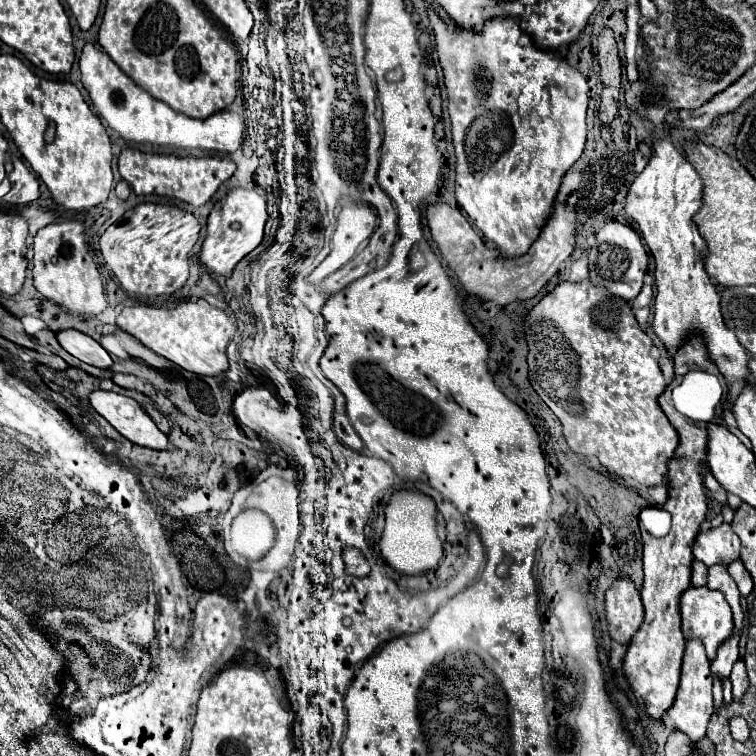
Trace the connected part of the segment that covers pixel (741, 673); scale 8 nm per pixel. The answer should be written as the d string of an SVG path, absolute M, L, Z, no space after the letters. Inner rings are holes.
M736 661L734 669L732 669L732 675L730 675L730 681L732 681L732 693L734 693L734 699L742 699L744 691L748 689L748 675L746 675L744 661Z

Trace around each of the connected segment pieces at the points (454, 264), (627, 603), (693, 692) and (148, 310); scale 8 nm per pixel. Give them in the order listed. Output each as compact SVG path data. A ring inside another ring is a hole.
M566 201L556 203L552 215L548 217L548 223L544 225L540 237L530 247L530 251L522 255L520 259L500 261L498 259L500 253L484 245L484 241L474 231L474 227L468 223L468 219L460 213L460 209L454 209L446 203L434 203L426 211L426 219L428 219L432 239L436 241L448 267L454 269L454 273L458 275L462 289L468 295L476 295L482 301L494 301L498 305L508 305L514 299L536 297L540 289L548 283L548 279L556 275L560 267L566 263L566 259L572 255L576 247L576 231L580 229L576 207L568 205Z
M626 577L614 581L614 585L606 591L604 607L606 607L610 637L626 647L634 637L634 633L640 629L644 619L640 593L636 591L634 583Z
M692 639L686 643L684 651L684 661L682 661L682 675L680 675L680 685L678 685L678 695L668 709L668 717L674 725L674 729L682 731L688 735L692 743L700 741L706 735L706 725L708 719L712 717L712 677L710 677L710 661L706 657L704 645L700 645L698 639Z
M204 299L184 301L176 309L158 309L146 305L124 307L116 317L116 325L136 337L144 347L176 363L184 371L192 371L196 375L220 375L228 369L226 345L236 333L236 325L224 311L212 307Z

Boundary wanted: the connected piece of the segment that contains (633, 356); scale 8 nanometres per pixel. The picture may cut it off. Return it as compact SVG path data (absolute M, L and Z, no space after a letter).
M582 281L582 283L560 283L554 291L550 291L528 315L526 315L526 341L528 341L528 377L530 383L534 387L534 391L540 395L540 399L552 409L552 413L560 419L562 427L564 427L564 437L568 447L578 453L578 455L586 455L586 457L598 457L598 461L608 469L608 473L620 477L620 479L632 479L644 487L658 487L664 481L666 475L666 465L672 459L674 449L678 447L678 435L674 431L674 427L670 425L670 421L664 417L664 413L658 407L658 397L662 395L662 391L666 389L666 381L664 375L658 367L658 361L650 355L652 349L652 341L650 337L638 327L630 305L620 299L620 297L612 297L606 293L606 289L592 285L590 281Z

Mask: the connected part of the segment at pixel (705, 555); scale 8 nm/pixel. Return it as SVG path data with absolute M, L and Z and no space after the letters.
M722 523L718 529L700 531L692 545L692 553L694 559L702 561L706 567L714 567L714 563L730 565L740 555L740 539L730 525Z

